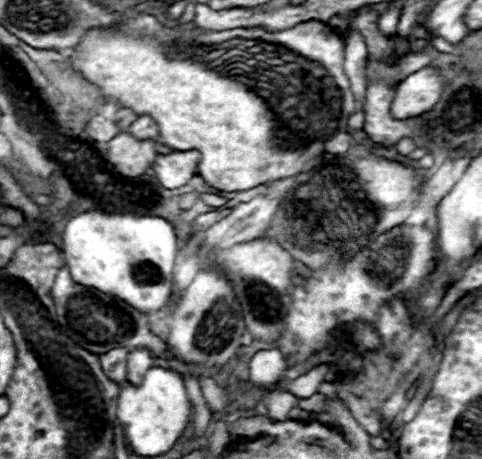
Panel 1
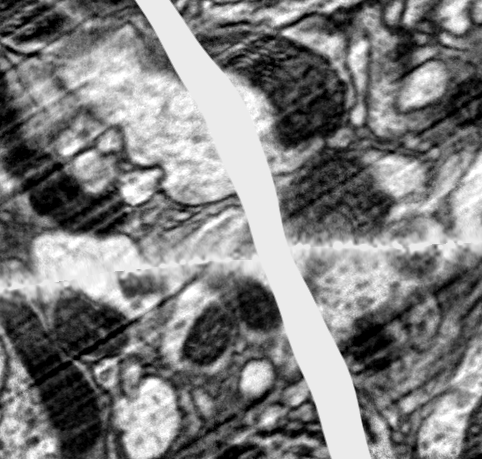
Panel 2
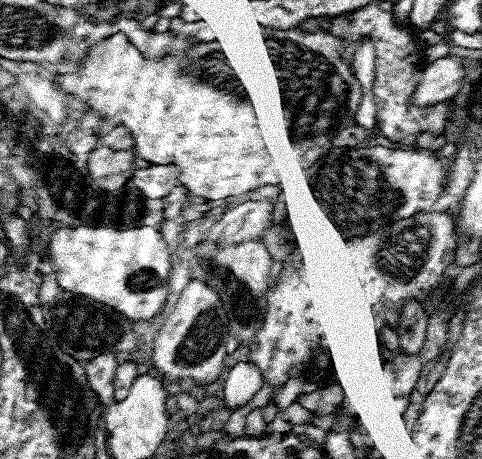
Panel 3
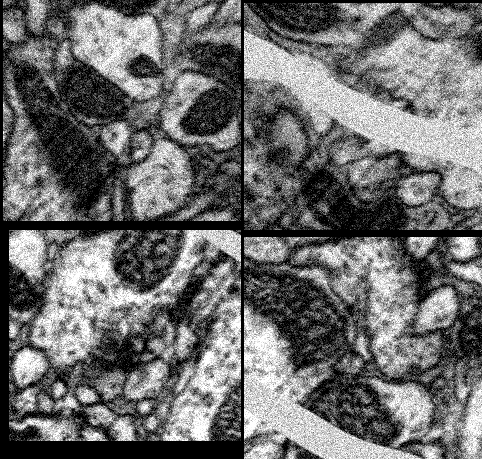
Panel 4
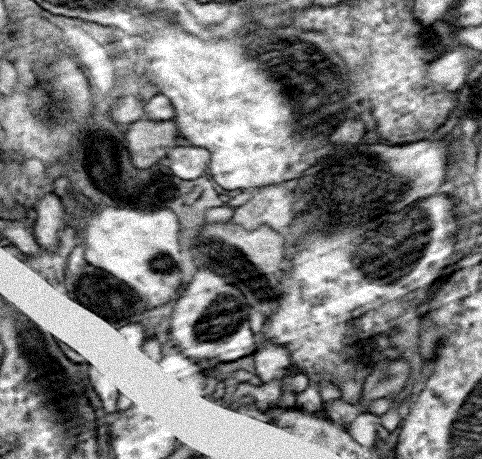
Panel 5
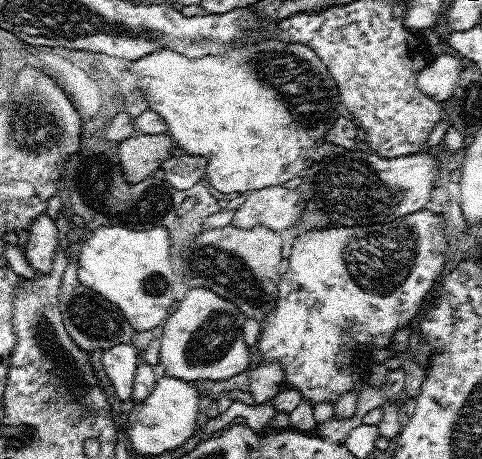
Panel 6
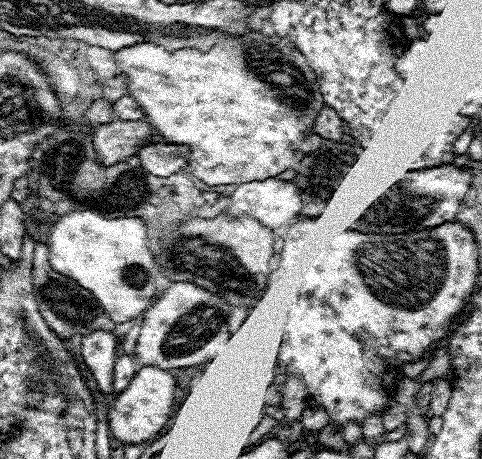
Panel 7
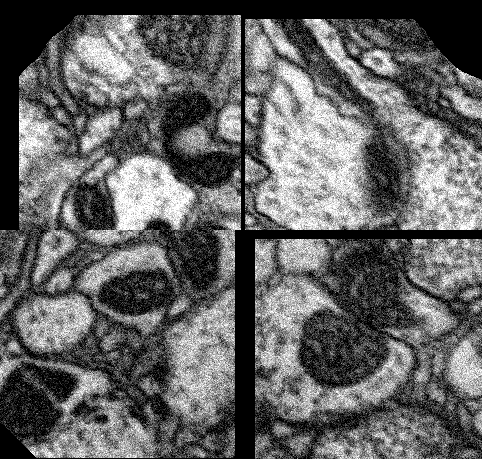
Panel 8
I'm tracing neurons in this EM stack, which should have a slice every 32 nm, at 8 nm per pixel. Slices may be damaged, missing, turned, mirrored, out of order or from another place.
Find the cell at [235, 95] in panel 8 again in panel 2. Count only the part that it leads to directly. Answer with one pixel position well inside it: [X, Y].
[68, 144]

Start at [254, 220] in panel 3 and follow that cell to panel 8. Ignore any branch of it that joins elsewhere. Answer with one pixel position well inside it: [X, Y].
[301, 251]

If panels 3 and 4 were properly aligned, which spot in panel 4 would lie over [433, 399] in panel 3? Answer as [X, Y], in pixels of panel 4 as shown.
[186, 398]

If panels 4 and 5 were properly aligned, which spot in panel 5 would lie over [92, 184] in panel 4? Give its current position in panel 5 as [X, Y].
[79, 425]

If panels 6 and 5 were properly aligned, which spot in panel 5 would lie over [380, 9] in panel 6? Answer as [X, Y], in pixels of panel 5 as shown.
[394, 0]

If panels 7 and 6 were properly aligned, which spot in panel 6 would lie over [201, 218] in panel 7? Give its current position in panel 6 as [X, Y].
[215, 226]

